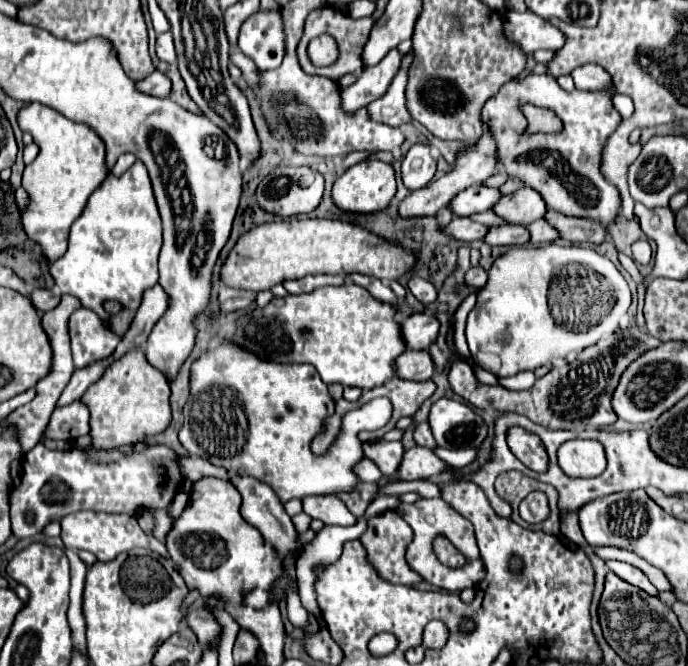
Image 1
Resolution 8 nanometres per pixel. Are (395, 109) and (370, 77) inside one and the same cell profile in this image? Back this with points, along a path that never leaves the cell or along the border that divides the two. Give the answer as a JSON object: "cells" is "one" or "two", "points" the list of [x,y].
{"cells":"two","points":[[366,109],[371,102],[379,100],[386,93],[398,69],[401,67],[402,59]]}

